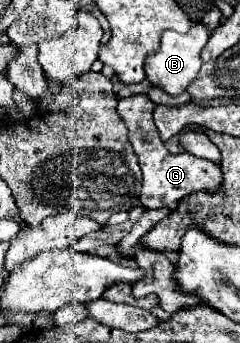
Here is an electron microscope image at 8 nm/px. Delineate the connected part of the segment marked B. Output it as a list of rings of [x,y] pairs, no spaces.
[[[193,24],[189,34],[179,34],[179,32],[173,32],[173,30],[163,32],[159,50],[145,60],[147,80],[153,86],[159,86],[161,90],[165,90],[167,94],[179,96],[195,80],[195,76],[197,76],[197,72],[201,68],[199,54],[203,50],[203,46],[207,44],[207,40],[209,40],[209,32],[207,32],[207,28],[203,24]]]

